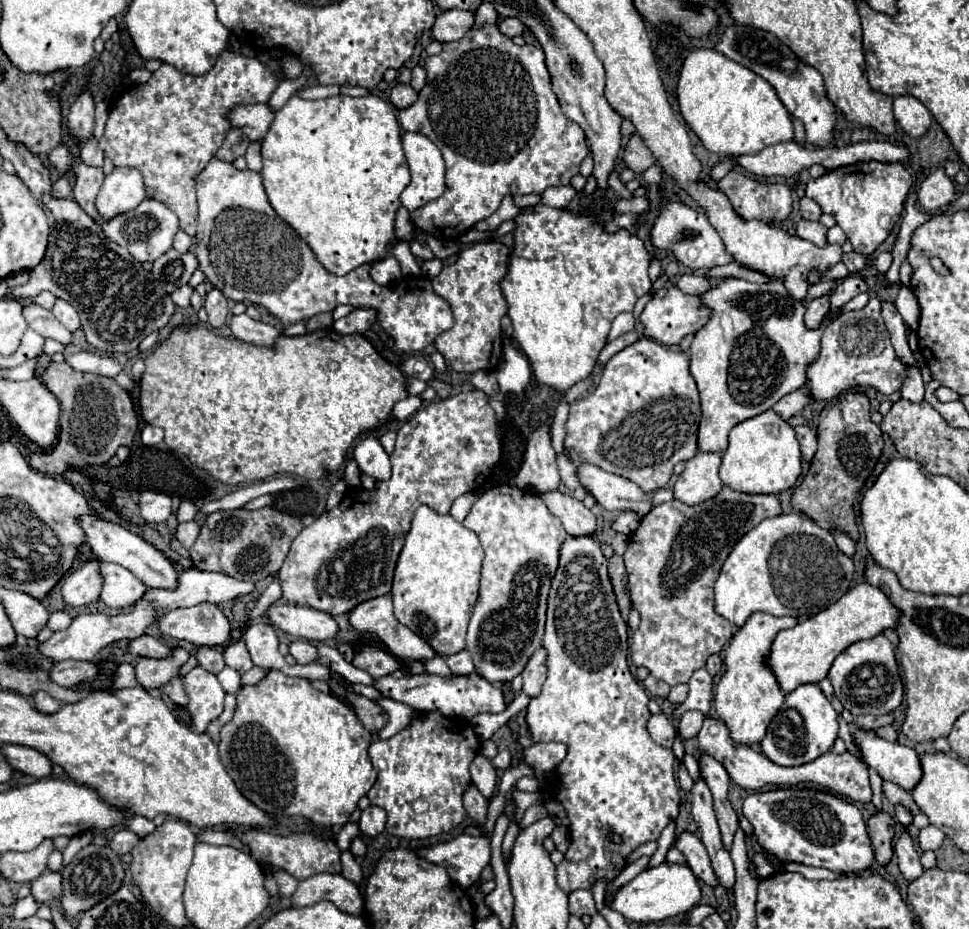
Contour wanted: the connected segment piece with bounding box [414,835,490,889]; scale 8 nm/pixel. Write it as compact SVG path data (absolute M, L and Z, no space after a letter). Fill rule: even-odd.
M458 835L452 841L418 847L414 853L428 863L446 867L450 879L468 889L478 883L482 869L490 863L490 839Z

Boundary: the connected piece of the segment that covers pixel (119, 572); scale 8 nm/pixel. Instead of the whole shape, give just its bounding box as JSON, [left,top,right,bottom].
[100,561,148,609]

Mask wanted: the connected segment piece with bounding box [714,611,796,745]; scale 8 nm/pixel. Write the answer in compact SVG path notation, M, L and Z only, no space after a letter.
M758 611L758 613L752 613L748 621L730 639L730 645L724 657L726 671L716 687L714 707L716 707L716 717L722 719L726 727L730 729L734 743L742 743L742 745L760 743L766 735L768 723L784 705L786 695L782 693L778 679L766 661L768 661L768 653L776 633L780 633L782 629L790 629L794 625L796 625L794 617L774 617L774 615Z

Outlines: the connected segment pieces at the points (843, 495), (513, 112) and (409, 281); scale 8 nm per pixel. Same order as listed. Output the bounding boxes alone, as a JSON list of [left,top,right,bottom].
[[792,393,884,541],[398,1,588,241],[196,157,452,353]]

